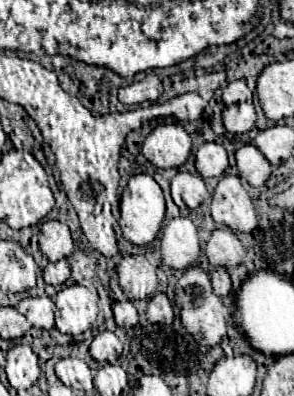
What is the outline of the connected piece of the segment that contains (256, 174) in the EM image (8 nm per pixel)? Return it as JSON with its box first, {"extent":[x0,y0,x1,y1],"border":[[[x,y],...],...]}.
{"extent":[235,143,271,187],"border":[[[245,143],[235,151],[239,177],[247,181],[251,187],[261,187],[269,175],[271,175],[271,163],[265,159],[265,155],[253,145]]]}

